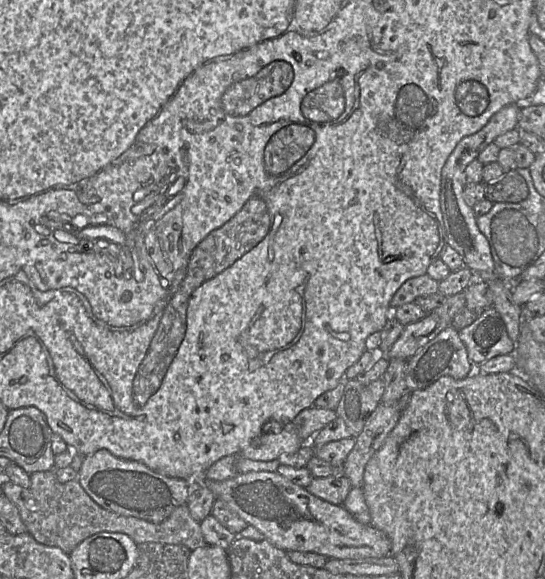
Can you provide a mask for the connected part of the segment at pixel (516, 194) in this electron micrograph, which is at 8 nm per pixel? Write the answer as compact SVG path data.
M516 168L506 170L502 177L485 184L485 198L493 203L518 203L528 194L527 183Z

